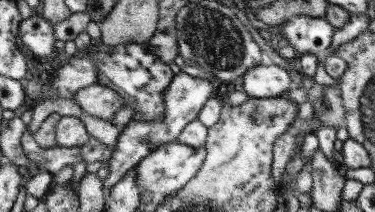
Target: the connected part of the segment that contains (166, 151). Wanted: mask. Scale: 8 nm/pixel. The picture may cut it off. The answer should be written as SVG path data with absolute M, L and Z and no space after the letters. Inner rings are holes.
M176 141L161 144L138 163L136 167L138 169L138 187L141 191L161 193L164 196L176 193L199 173L206 161L207 154L208 151L204 146L193 147Z

